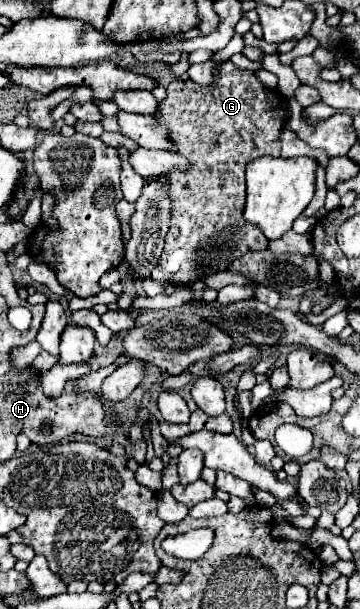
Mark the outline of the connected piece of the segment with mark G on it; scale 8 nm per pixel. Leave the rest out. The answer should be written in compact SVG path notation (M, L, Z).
M231 60L219 64L219 68L221 68L221 72L219 72L215 84L211 84L211 86L199 86L199 84L195 84L193 80L187 80L187 82L179 80L179 82L169 84L169 86L167 86L167 98L161 102L161 112L159 112L159 116L157 116L157 120L169 128L173 146L177 146L177 148L173 148L173 150L175 150L177 154L189 158L191 164L193 164L193 168L191 168L189 172L169 172L169 174L165 174L165 176L169 178L169 196L171 196L171 200L173 200L173 216L171 216L171 228L169 228L169 232L167 232L167 240L165 240L163 254L161 254L161 258L159 258L157 268L151 272L151 278L153 278L155 282L159 282L159 284L191 286L191 284L195 284L195 282L201 282L201 280L203 280L205 276L209 276L209 274L225 272L225 270L229 268L229 264L233 264L233 260L241 258L245 252L249 252L249 250L265 250L267 244L269 244L269 240L263 236L263 232L261 232L255 224L249 224L249 222L243 218L243 208L245 208L245 166L247 166L251 160L255 160L255 158L259 158L259 156L265 156L265 154L281 156L281 142L279 142L279 136L281 136L281 130L283 130L285 124L287 124L287 98L285 98L283 94L279 94L277 90L265 88L265 84L255 76L255 72L251 72L251 70L241 70L241 68L237 68Z

